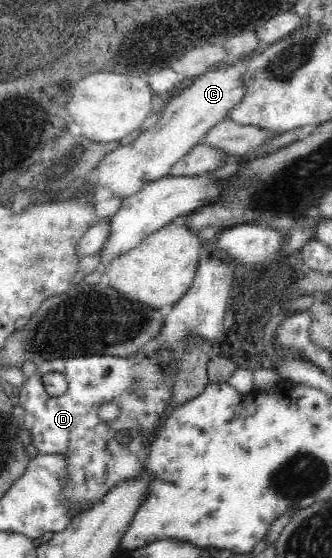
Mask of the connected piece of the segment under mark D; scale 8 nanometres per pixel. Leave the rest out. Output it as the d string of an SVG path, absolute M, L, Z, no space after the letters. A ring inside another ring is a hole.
M140 351L140 354L126 358L108 355L92 355L76 358L56 359L53 361L42 362L40 366L38 366L37 371L31 377L27 379L25 378L24 384L21 386L21 391L19 392L19 406L22 406L22 408L25 410L24 425L26 425L27 429L30 431L33 447L36 448L39 454L62 454L70 457L70 460L68 460L68 475L70 476L68 476L68 484L66 484L66 488L64 489L63 497L66 500L70 500L72 505L82 507L82 511L86 511L92 506L95 506L98 498L102 498L102 496L106 495L108 490L111 490L118 482L124 481L125 479L134 479L137 475L140 475L145 470L145 461L149 458L149 448L145 446L143 441L145 440L146 432L148 432L150 428L154 428L154 426L156 426L156 422L158 422L160 414L164 412L166 402L168 402L168 400L170 400L170 396L172 396L172 382L176 377L174 376L174 371L172 371L172 367L170 367L170 365L162 367L162 362L168 362L168 358L170 358L170 353L168 353L168 351L154 351L150 358L148 358L148 352ZM46 372L61 372L64 374L64 376L66 376L68 379L68 390L64 394L54 398L46 394L46 390L44 390L44 383L42 383L42 378ZM109 402L114 402L116 405L118 405L118 416L116 416L116 418L110 422L104 422L98 416L98 409L100 408L100 405ZM123 428L130 431L129 434L131 438L128 444L120 444L115 440L116 432L118 432L118 430L123 430Z

